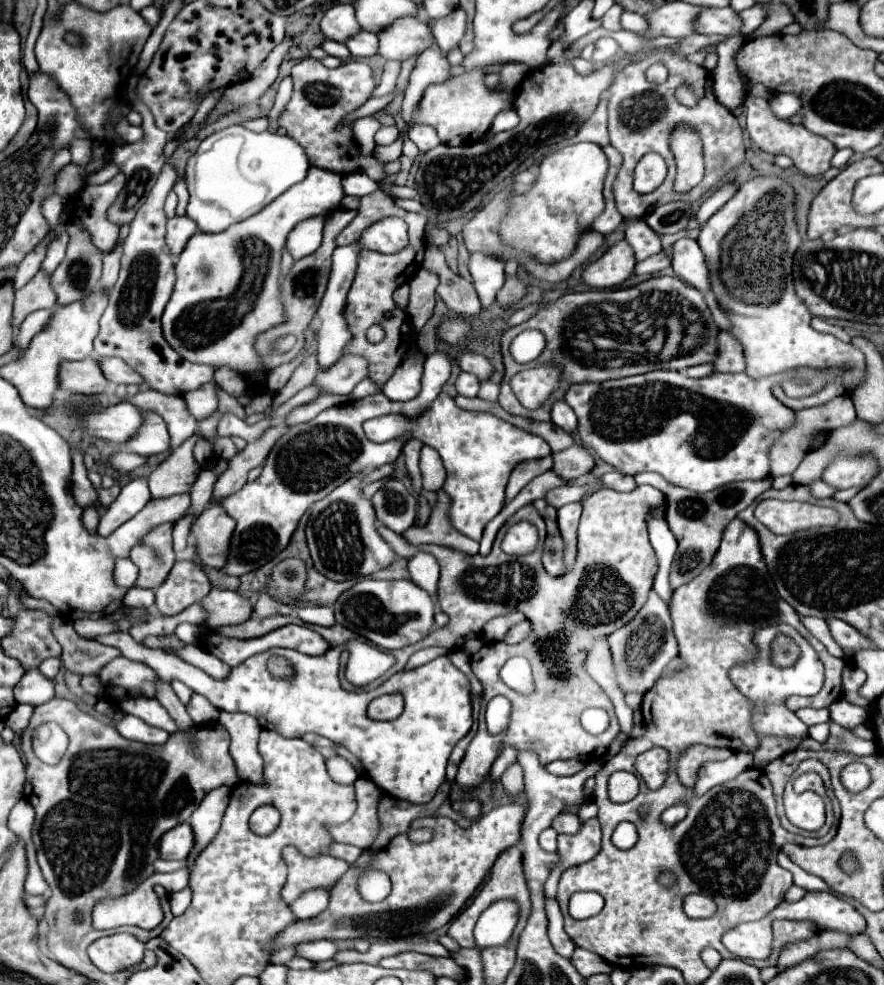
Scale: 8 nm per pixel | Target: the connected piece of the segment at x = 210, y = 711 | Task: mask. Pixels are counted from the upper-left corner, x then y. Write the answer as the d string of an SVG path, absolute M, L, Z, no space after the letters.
M192 696L186 709L196 725L214 723L214 721L218 719L218 715L220 715L220 711L218 711L216 707L212 707L212 705L201 696Z

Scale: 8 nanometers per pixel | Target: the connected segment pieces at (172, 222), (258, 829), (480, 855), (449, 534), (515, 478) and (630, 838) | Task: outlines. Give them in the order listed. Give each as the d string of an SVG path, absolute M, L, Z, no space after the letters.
M176 215L176 217L168 219L166 229L168 229L166 243L168 243L170 251L172 251L172 255L180 255L186 241L198 231L196 223L188 215Z
M262 805L258 807L250 817L250 829L258 835L268 835L274 831L274 827L280 821L280 813L274 805Z
M512 803L498 807L472 823L472 827L462 829L448 817L426 817L410 823L412 829L430 827L434 837L428 843L412 843L406 833L396 835L388 847L376 855L376 867L386 871L392 879L392 893L380 903L362 901L356 893L356 883L350 871L336 883L332 899L326 911L312 919L302 919L290 923L280 931L272 943L272 951L298 945L304 941L318 939L404 939L404 937L424 937L440 927L444 927L464 903L474 895L478 885L490 871L496 855L504 847L518 845L520 827L524 817L524 803Z
M442 489L438 491L438 503L432 509L430 521L424 527L410 527L404 537L412 543L412 545L420 545L420 543L434 543L434 545L444 545L450 547L454 551L460 553L468 553L468 555L476 555L478 553L478 541L468 539L466 535L458 533L450 523L448 523L448 505L450 499L442 493Z
M552 455L518 463L516 469L512 471L510 481L508 481L508 487L506 487L506 503L510 503L510 499L514 499L520 493L520 489L526 487L536 475L542 475L542 473L550 471L552 465L554 465Z
M619 823L612 834L613 844L620 849L630 849L638 840L638 833L633 823Z

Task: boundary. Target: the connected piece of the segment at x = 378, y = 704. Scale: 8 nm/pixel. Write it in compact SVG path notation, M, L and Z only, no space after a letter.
M382 695L370 703L368 717L376 721L392 721L402 713L402 697L400 695Z

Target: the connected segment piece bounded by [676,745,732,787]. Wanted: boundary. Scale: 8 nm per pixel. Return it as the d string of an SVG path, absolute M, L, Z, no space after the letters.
M690 745L686 747L678 761L676 761L676 775L684 787L694 787L698 769L712 759L726 759L730 757L732 751L724 747L706 747L706 745Z

